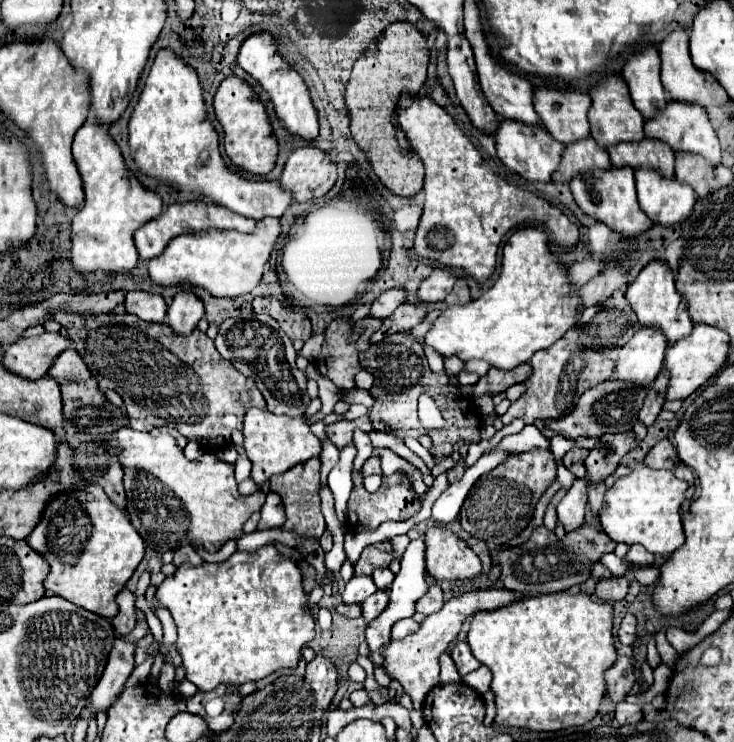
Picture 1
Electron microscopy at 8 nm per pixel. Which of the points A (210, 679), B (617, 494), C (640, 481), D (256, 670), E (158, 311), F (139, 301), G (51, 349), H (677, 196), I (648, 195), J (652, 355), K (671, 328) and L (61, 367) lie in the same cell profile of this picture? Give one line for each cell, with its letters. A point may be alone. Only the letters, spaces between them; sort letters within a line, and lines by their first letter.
A D
B C
E F
G
H I
J
K
L

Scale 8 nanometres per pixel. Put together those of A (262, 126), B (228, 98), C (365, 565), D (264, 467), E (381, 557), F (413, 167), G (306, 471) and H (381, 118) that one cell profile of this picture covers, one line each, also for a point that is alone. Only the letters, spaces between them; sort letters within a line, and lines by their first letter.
A B
C E
D
F H
G

